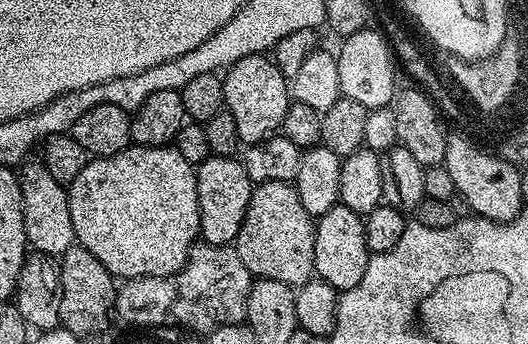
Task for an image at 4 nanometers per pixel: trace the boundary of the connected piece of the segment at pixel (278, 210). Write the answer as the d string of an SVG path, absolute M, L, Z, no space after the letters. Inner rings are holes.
M262 181L253 188L250 195L250 207L246 207L246 219L242 219L242 231L238 231L234 247L238 251L238 259L246 263L246 267L259 279L278 279L278 283L286 283L293 287L305 285L313 280L314 267L314 235L316 221L302 207L302 199L298 199L298 191L291 181Z

